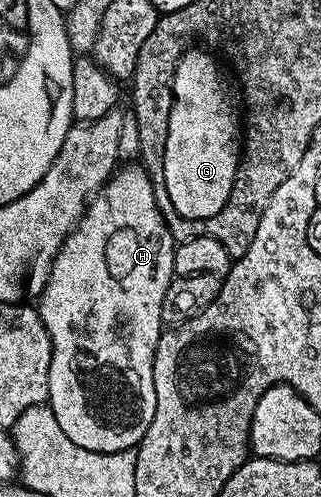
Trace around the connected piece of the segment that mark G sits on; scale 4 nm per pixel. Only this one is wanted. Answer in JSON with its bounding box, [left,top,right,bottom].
[163,50,241,220]

